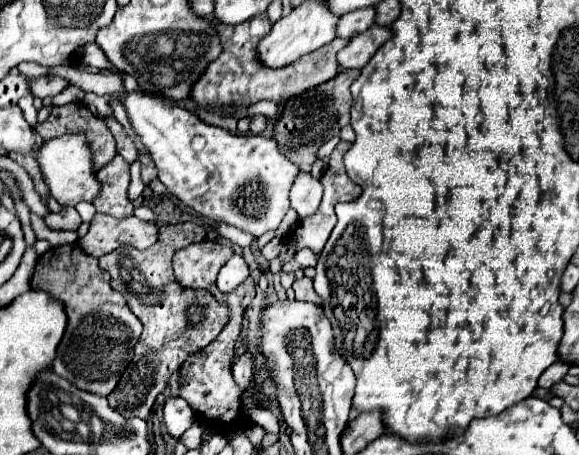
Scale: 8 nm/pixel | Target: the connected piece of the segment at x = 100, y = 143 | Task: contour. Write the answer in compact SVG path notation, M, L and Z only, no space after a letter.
M71 102L51 110L43 124L35 126L43 140L51 140L63 134L85 134L93 152L95 170L103 168L117 154L115 140L103 118L95 116L83 102Z

